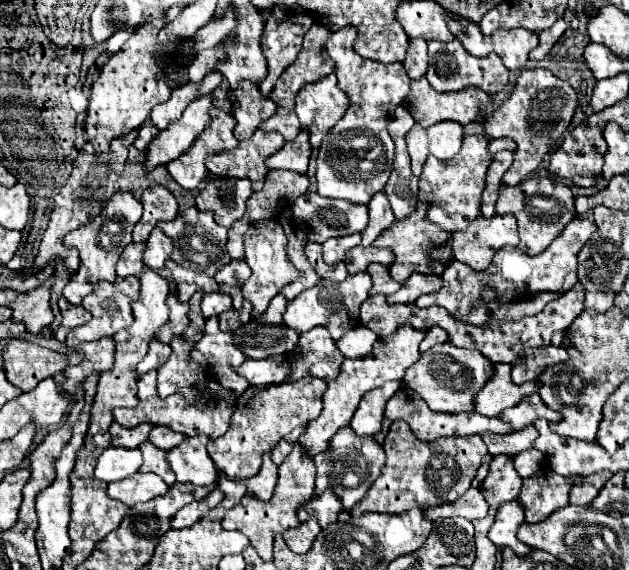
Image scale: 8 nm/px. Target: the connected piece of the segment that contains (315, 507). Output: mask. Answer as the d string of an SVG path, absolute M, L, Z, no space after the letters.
M324 491L322 495L312 497L304 507L298 509L298 519L306 521L308 517L316 517L320 527L328 527L338 521L338 513L342 511L342 503L334 495L334 491Z

